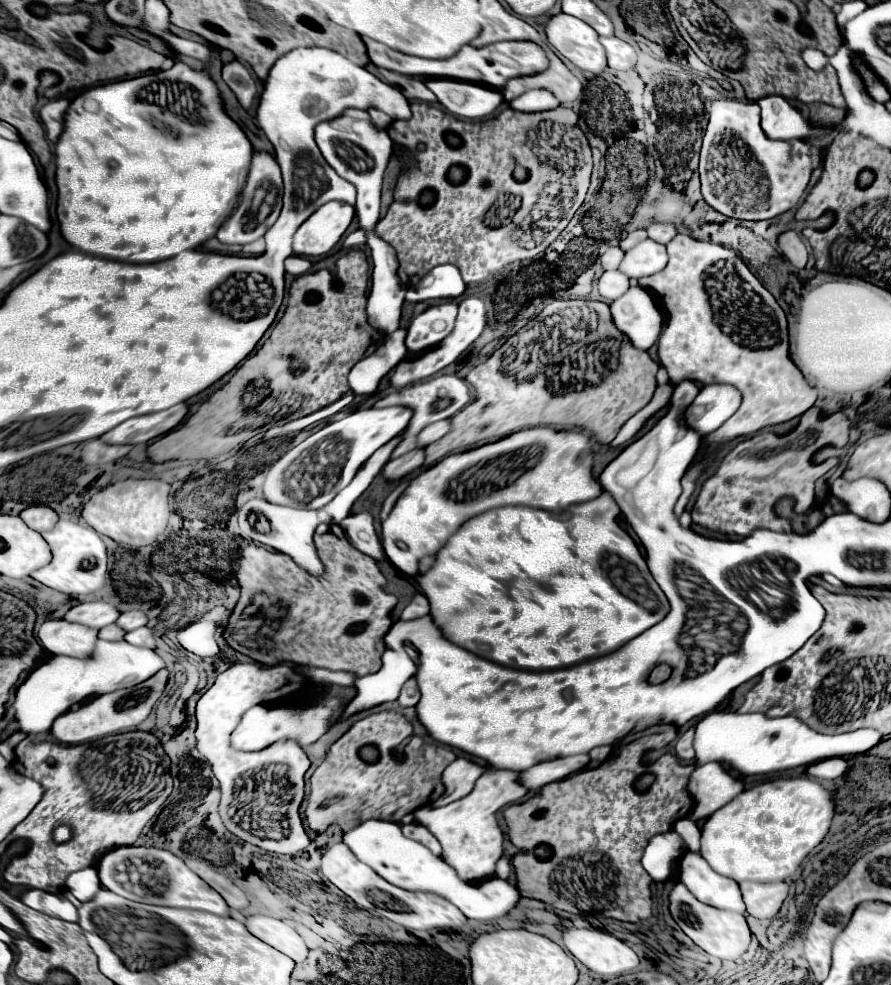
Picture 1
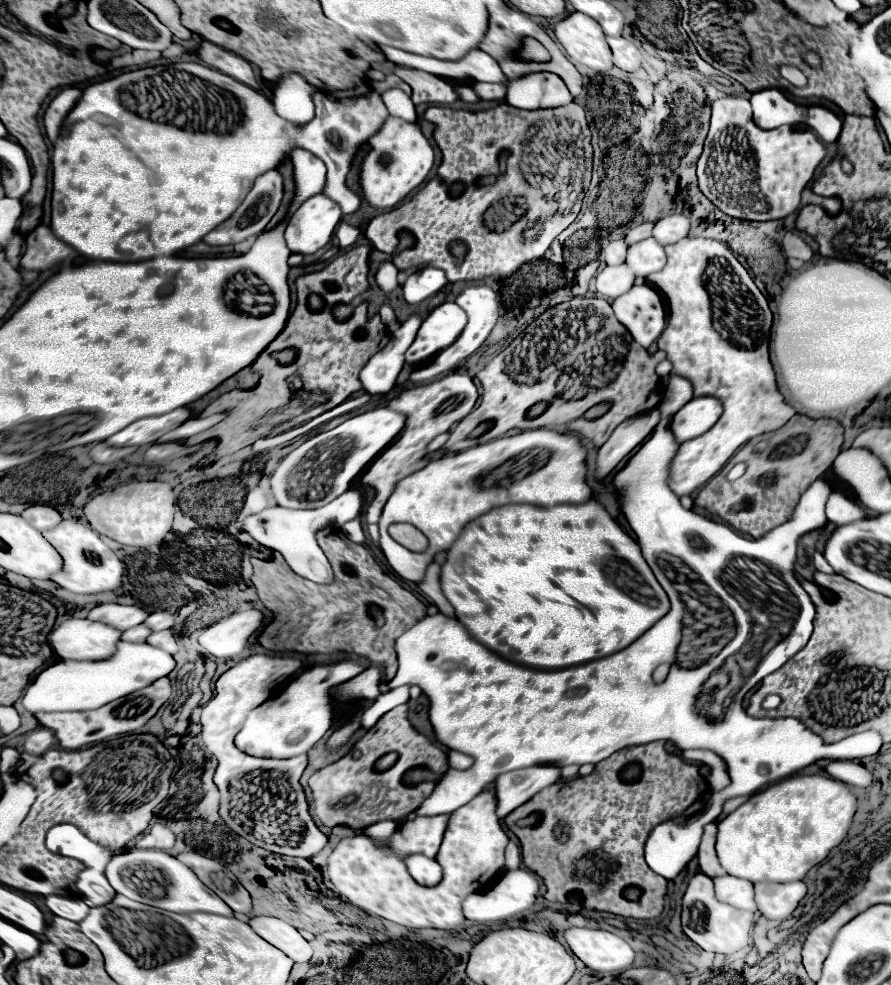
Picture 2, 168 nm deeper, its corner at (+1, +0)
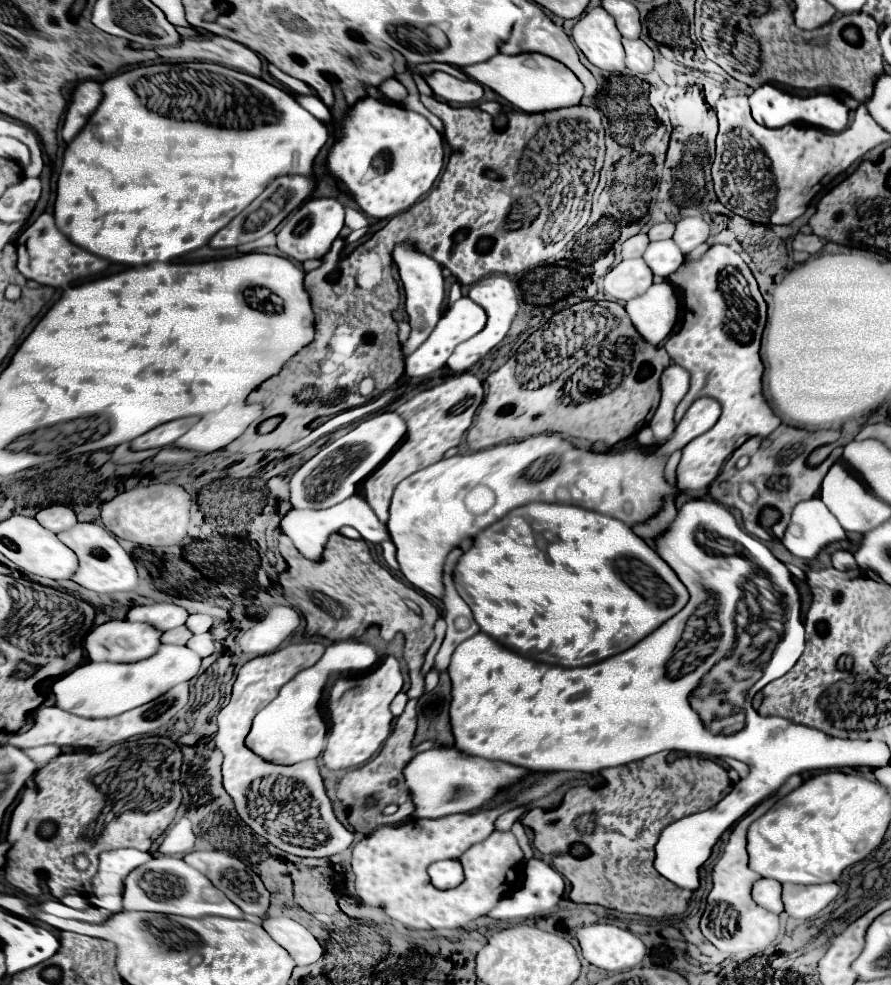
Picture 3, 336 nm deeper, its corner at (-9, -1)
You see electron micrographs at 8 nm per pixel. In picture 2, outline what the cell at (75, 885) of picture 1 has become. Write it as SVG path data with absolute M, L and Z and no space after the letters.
M58 824L58 826L54 826L54 828L48 832L48 836L46 836L46 846L48 846L50 852L76 858L76 860L80 860L80 862L84 864L84 870L82 870L80 876L78 876L76 888L82 892L82 896L84 896L84 900L86 900L88 906L94 908L94 906L104 906L104 904L112 902L112 898L116 896L116 892L114 892L112 886L108 884L106 876L104 876L104 868L106 868L106 864L108 864L114 856L122 854L124 848L118 848L118 850L104 848L104 846L100 846L100 844L88 840L88 838L86 838L76 826L72 826L72 824Z

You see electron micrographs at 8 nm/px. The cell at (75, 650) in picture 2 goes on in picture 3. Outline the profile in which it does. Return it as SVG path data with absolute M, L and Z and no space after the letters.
M108 621L102 625L94 625L94 631L86 635L82 647L86 647L86 657L90 661L114 661L114 663L134 663L138 659L146 659L156 653L160 647L162 631L154 629L148 623L130 623L130 621Z

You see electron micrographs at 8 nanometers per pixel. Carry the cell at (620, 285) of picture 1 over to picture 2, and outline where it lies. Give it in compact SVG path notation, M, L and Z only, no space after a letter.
M620 264L620 266L606 266L594 280L596 284L596 290L614 300L618 296L622 296L624 292L628 292L634 284L634 274L632 270L626 266L626 264Z

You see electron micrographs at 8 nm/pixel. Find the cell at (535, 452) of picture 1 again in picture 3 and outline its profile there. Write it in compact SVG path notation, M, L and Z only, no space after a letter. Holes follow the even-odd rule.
M558 433L534 435L518 443L454 455L406 477L392 497L388 533L398 549L396 557L404 577L416 589L432 597L442 597L442 565L446 555L458 547L462 539L476 537L514 507L532 501L570 503L632 525L648 519L652 511L656 511L664 493L674 493L664 481L662 471L664 459L654 457L654 453L642 453L636 449L622 453L592 453L574 447ZM542 469L554 471L542 479ZM476 485L486 485L496 495L494 507L482 515L470 513L464 505L466 493Z

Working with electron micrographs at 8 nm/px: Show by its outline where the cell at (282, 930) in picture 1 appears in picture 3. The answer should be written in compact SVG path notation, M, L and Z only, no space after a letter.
M288 917L264 919L262 927L272 935L276 943L280 943L294 957L296 965L316 963L324 955L324 949L316 941L316 937L304 925Z

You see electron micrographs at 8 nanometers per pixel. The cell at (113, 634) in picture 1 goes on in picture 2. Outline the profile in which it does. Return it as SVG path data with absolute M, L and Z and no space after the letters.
M140 624L140 626L132 628L132 630L126 630L126 632L124 632L124 640L130 640L130 642L144 642L150 634L152 634L152 630L150 630L148 626Z

